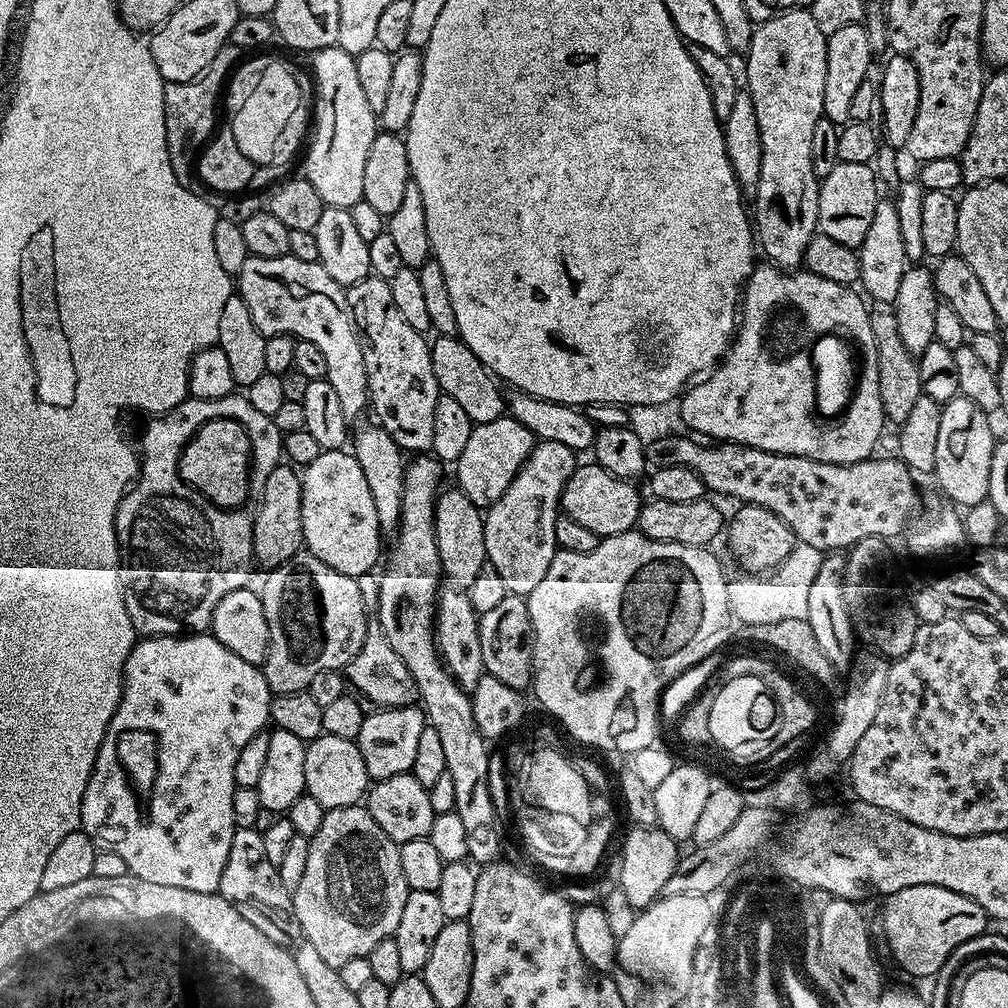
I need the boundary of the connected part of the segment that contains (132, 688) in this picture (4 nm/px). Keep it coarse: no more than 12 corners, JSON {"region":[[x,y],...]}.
{"region":[[211,634],[137,639],[80,828],[219,893],[263,671]]}

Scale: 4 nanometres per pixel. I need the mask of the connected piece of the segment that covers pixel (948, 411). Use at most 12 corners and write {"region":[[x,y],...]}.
{"region":[[958,395],[940,409],[934,479],[953,505],[988,498],[989,413]]}

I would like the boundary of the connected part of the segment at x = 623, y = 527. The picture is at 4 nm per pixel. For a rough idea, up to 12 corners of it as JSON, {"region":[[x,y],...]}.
{"region":[[581,463],[564,483],[563,515],[600,537],[636,528],[631,480]]}

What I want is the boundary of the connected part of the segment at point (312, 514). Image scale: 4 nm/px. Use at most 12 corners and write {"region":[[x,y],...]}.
{"region":[[351,451],[300,473],[303,547],[338,574],[381,563],[378,510]]}

